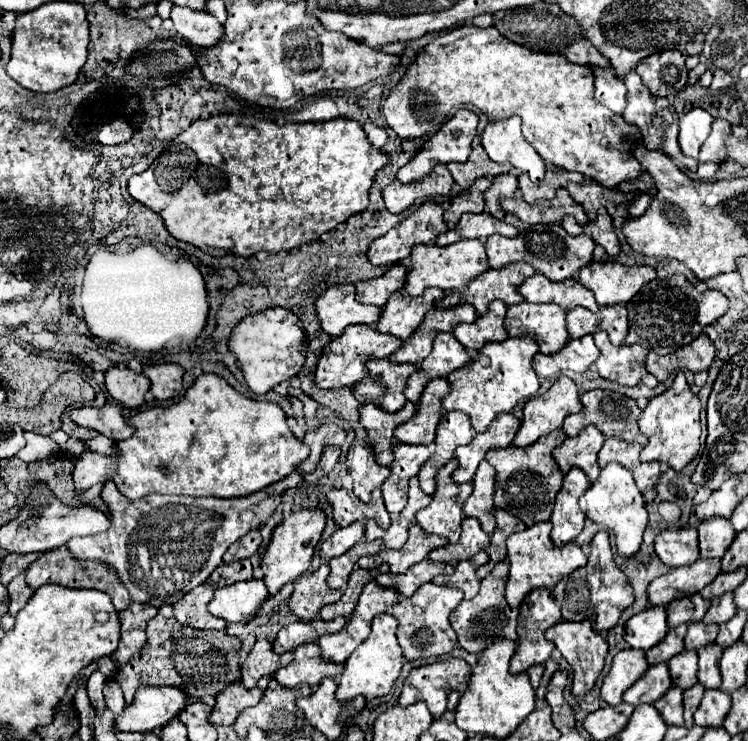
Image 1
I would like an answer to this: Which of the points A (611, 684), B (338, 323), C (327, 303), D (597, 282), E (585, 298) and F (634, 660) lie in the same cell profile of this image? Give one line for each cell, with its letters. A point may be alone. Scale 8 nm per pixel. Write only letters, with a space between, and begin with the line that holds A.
A F
B C
D
E

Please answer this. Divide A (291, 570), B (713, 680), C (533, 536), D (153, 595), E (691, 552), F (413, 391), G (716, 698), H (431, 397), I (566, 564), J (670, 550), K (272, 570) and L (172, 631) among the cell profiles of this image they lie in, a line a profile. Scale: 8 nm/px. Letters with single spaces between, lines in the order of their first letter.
A K
B
C I
D
E J
F
G
H
L

